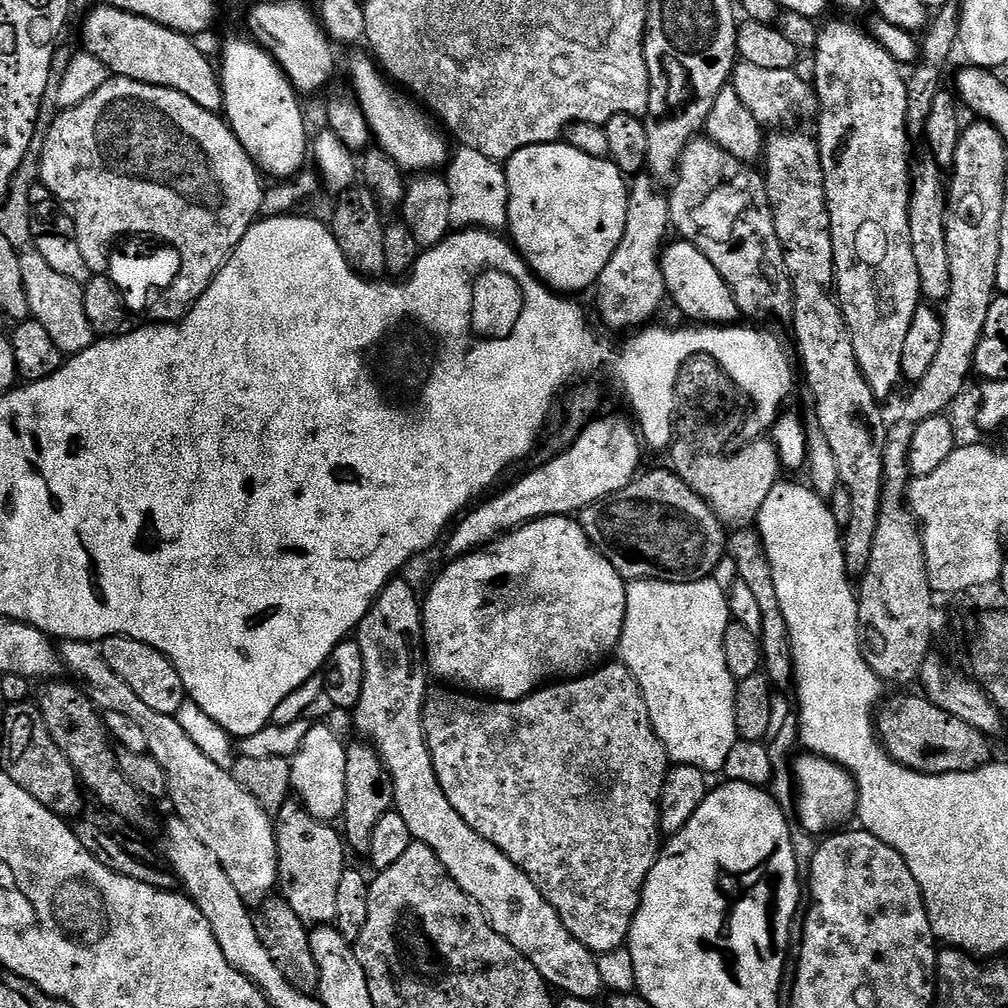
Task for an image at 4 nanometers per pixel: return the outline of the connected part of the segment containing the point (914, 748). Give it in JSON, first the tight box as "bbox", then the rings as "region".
{"bbox":[876,694,993,776],"region":[[[924,694],[890,696],[878,709],[876,730],[884,749],[902,766],[915,772],[937,776],[973,772],[993,759],[993,741],[989,737],[954,714],[940,709]]]}

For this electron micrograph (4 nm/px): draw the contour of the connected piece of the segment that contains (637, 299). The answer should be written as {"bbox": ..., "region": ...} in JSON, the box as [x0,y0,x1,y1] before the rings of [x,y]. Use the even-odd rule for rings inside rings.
{"bbox":[594,174,672,332],"region":[[[647,174],[631,177],[626,206],[626,230],[622,234],[622,242],[618,242],[618,250],[614,250],[610,262],[606,262],[606,270],[602,270],[594,285],[598,314],[605,326],[612,330],[630,332],[641,329],[653,321],[651,319],[664,304],[664,268],[660,265],[660,247],[663,246],[668,232],[670,233],[672,215],[668,196],[656,188],[659,188],[657,181]]]}

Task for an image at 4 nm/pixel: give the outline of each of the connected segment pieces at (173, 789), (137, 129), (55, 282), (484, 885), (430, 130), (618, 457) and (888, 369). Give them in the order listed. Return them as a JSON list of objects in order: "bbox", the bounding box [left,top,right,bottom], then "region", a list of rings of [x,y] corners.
[{"bbox":[59,640,280,898],"region":[[[66,640],[59,645],[60,657],[64,659],[65,669],[73,672],[75,679],[101,713],[113,712],[126,714],[133,722],[142,726],[148,743],[147,753],[154,757],[166,770],[168,779],[168,796],[176,807],[175,815],[198,839],[222,862],[226,874],[230,874],[230,882],[234,882],[234,890],[246,898],[252,896],[267,897],[275,893],[280,879],[278,854],[276,853],[276,829],[273,817],[236,781],[229,769],[210,762],[176,720],[175,716],[163,716],[158,710],[150,710],[114,670],[110,670],[106,658],[102,654],[100,644],[91,640]]]},{"bbox":[40,78,265,322],"region":[[[109,78],[93,96],[86,98],[86,102],[82,102],[77,108],[63,109],[57,115],[48,131],[40,163],[40,184],[48,187],[49,194],[53,196],[51,199],[57,205],[64,204],[65,210],[69,212],[65,213],[71,217],[72,224],[76,227],[76,241],[82,250],[82,255],[86,257],[86,266],[90,266],[90,270],[94,274],[104,274],[109,271],[110,249],[120,240],[116,232],[126,232],[127,234],[160,232],[160,236],[168,236],[168,240],[176,240],[176,244],[180,244],[177,252],[181,256],[181,272],[160,298],[160,312],[156,312],[156,322],[183,320],[196,299],[212,285],[212,279],[224,269],[224,263],[229,260],[234,249],[242,242],[244,235],[250,231],[260,216],[262,194],[265,189],[265,185],[260,184],[260,180],[262,181],[261,173],[255,162],[246,154],[242,142],[238,142],[238,138],[232,133],[227,119],[221,118],[210,110],[202,110],[202,106],[198,106],[198,102],[190,102],[190,98],[186,98],[186,94],[178,94],[178,90],[119,78]]]},{"bbox":[21,250,97,357],"region":[[[28,250],[21,255],[22,282],[26,286],[26,298],[29,302],[31,319],[46,326],[46,334],[54,341],[54,346],[63,352],[65,357],[77,356],[85,352],[97,339],[96,331],[86,318],[86,302],[82,285],[62,274],[54,274],[54,269],[44,261],[42,254]]]},{"bbox":[354,578,605,1000],"region":[[[393,578],[381,590],[378,598],[370,606],[366,618],[358,625],[354,633],[356,645],[362,650],[362,662],[366,666],[366,678],[362,682],[362,698],[358,698],[354,709],[356,715],[356,728],[361,732],[363,739],[376,749],[382,758],[386,770],[394,786],[394,811],[402,814],[406,826],[410,830],[413,841],[417,844],[430,846],[434,854],[446,866],[450,878],[463,890],[475,904],[481,908],[488,920],[510,946],[514,946],[522,955],[528,957],[529,962],[542,974],[542,978],[553,989],[561,988],[564,994],[579,1000],[597,999],[599,992],[605,991],[602,974],[598,974],[598,959],[582,942],[578,942],[566,930],[562,918],[546,902],[546,898],[534,886],[534,882],[498,846],[489,840],[484,840],[465,822],[462,814],[450,806],[450,798],[442,790],[438,782],[438,774],[434,774],[434,762],[430,758],[430,750],[424,733],[424,699],[430,691],[430,669],[426,663],[424,650],[424,613],[422,600],[416,592],[401,578]]]},{"bbox":[351,56,450,174],"region":[[[365,56],[358,57],[352,64],[351,91],[364,112],[373,141],[405,173],[428,174],[433,170],[443,169],[450,159],[449,137],[437,127],[433,117],[411,95],[401,94],[393,87],[375,59]]]},{"bbox":[443,416,641,561],"region":[[[616,416],[609,420],[594,420],[584,425],[574,439],[577,440],[565,452],[530,469],[525,476],[518,477],[505,492],[497,491],[492,494],[497,496],[489,495],[480,502],[485,504],[477,503],[471,510],[465,511],[443,541],[445,561],[461,560],[471,552],[488,547],[507,532],[535,520],[547,516],[578,514],[583,508],[622,490],[630,481],[635,480],[641,471],[641,433],[631,423],[628,425]]]},{"bbox":[814,20,922,402],"region":[[[832,20],[828,25],[819,29],[817,44],[814,47],[816,54],[816,103],[818,105],[818,121],[820,120],[820,161],[822,162],[822,174],[824,175],[824,189],[826,190],[826,206],[830,214],[830,234],[834,246],[834,292],[838,297],[838,303],[844,321],[848,324],[848,332],[854,342],[854,354],[858,358],[858,366],[870,386],[870,390],[876,395],[877,400],[884,402],[896,388],[896,383],[901,383],[900,367],[902,366],[902,346],[906,343],[906,334],[910,330],[910,322],[914,322],[914,310],[922,302],[920,295],[920,279],[918,278],[918,266],[914,262],[914,246],[910,246],[910,198],[912,197],[912,172],[910,164],[908,168],[908,123],[906,122],[906,106],[908,105],[908,82],[901,65],[884,47],[872,37],[871,32],[851,24],[848,20]]]}]

